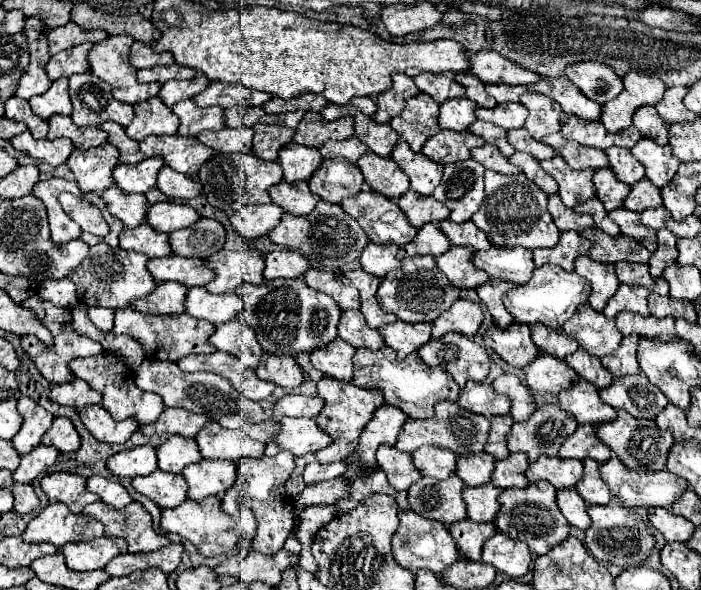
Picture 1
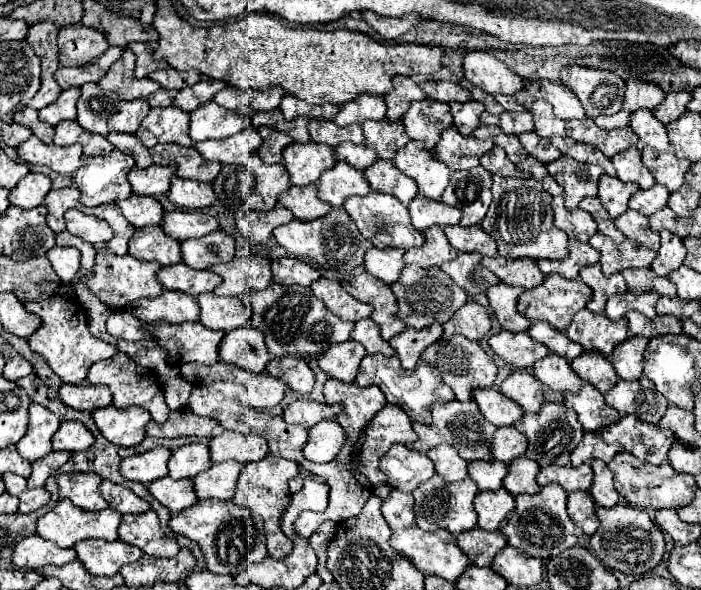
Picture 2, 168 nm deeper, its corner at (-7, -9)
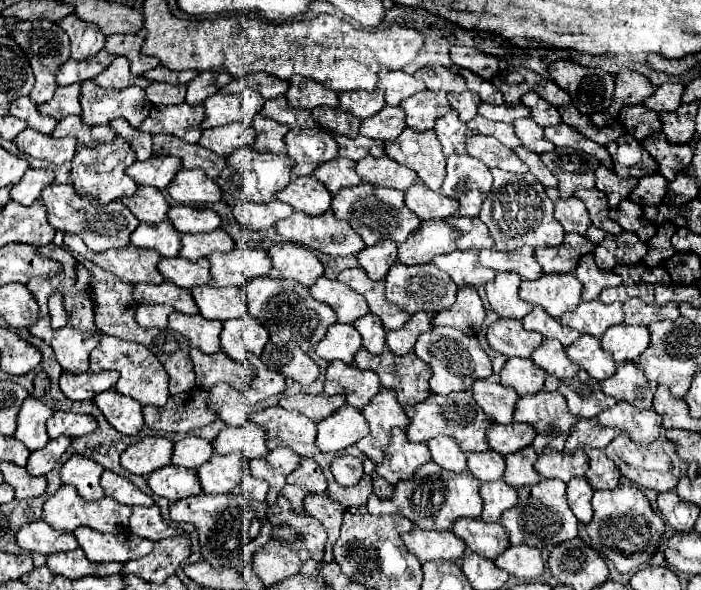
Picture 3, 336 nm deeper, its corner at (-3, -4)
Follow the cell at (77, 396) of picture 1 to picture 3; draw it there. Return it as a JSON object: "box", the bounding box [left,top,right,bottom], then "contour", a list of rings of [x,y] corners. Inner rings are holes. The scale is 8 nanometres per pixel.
{"box":[59,371,119,401],"contour":[[[103,371],[103,373],[63,373],[59,379],[59,387],[71,401],[91,401],[95,395],[109,391],[115,387],[119,375],[115,371]]]}

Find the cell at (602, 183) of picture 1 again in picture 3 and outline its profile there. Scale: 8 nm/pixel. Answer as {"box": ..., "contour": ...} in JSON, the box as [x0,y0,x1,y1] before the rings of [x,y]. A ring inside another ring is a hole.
{"box":[595,165,637,207],"contour":[[[603,165],[597,167],[595,179],[597,179],[595,181],[597,183],[597,189],[605,193],[609,207],[617,207],[637,187],[637,179],[623,179],[623,177],[615,175],[611,169],[607,169]]]}

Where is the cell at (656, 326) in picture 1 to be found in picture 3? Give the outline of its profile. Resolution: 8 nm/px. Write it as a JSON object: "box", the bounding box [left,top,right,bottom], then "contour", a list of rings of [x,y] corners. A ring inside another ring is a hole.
{"box":[623,299,679,327],"contour":[[[627,299],[623,303],[623,311],[625,311],[625,323],[627,325],[645,325],[645,327],[653,321],[679,317],[679,307],[675,303],[645,305],[641,299]]]}

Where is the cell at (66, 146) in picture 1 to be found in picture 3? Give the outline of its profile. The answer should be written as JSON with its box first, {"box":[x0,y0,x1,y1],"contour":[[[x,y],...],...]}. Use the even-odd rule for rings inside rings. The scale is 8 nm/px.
{"box":[15,129,77,165],"contour":[[[25,129],[15,137],[15,145],[21,153],[31,155],[35,159],[45,159],[55,165],[69,163],[75,155],[77,141],[71,137],[55,139],[51,135],[43,135],[35,129]]]}

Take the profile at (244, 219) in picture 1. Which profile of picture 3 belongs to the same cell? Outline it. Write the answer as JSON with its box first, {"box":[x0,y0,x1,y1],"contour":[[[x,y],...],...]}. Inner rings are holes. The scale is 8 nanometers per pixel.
{"box":[235,201,293,231],"contour":[[[241,201],[235,207],[235,217],[237,221],[251,229],[251,231],[261,231],[261,229],[269,229],[273,227],[277,221],[289,217],[293,213],[293,209],[287,203],[281,201],[271,201],[271,203],[251,203],[251,201]]]}

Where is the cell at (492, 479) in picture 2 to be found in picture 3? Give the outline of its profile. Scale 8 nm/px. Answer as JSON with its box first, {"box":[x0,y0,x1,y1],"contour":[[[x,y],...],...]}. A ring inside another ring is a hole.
{"box":[467,451,505,483],"contour":[[[495,451],[467,453],[467,467],[475,475],[475,479],[479,479],[481,483],[497,481],[503,477],[505,459]]]}

